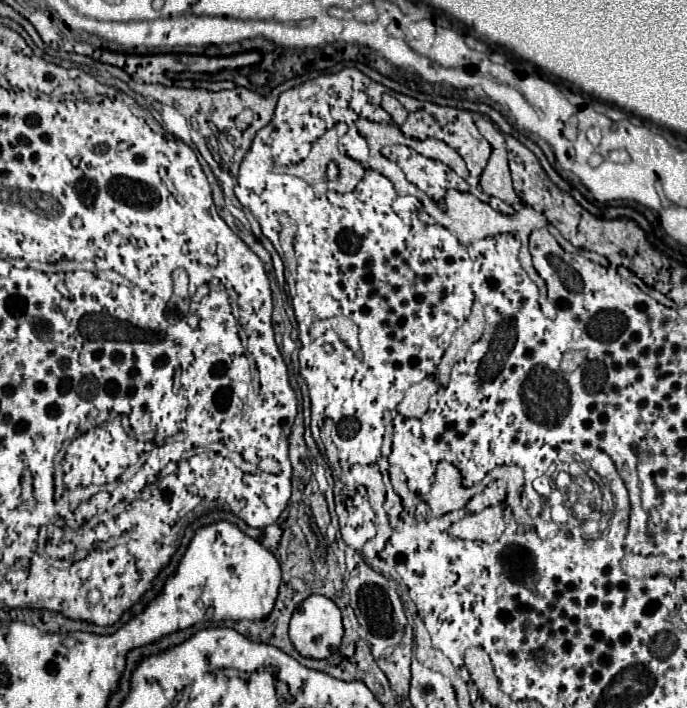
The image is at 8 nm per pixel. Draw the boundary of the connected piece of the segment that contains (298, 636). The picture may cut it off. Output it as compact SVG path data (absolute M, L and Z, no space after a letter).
M310 595L306 597L294 611L290 619L290 639L296 647L296 651L304 657L312 659L326 659L330 653L334 653L342 641L342 615L336 603L324 595Z

